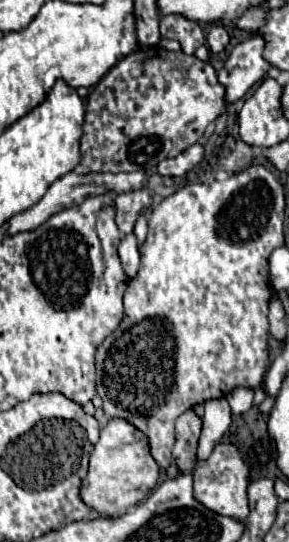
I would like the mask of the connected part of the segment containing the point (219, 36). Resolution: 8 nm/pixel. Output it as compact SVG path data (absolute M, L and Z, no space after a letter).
M213 26L207 34L207 42L209 42L211 52L221 52L229 44L229 34L223 26Z

